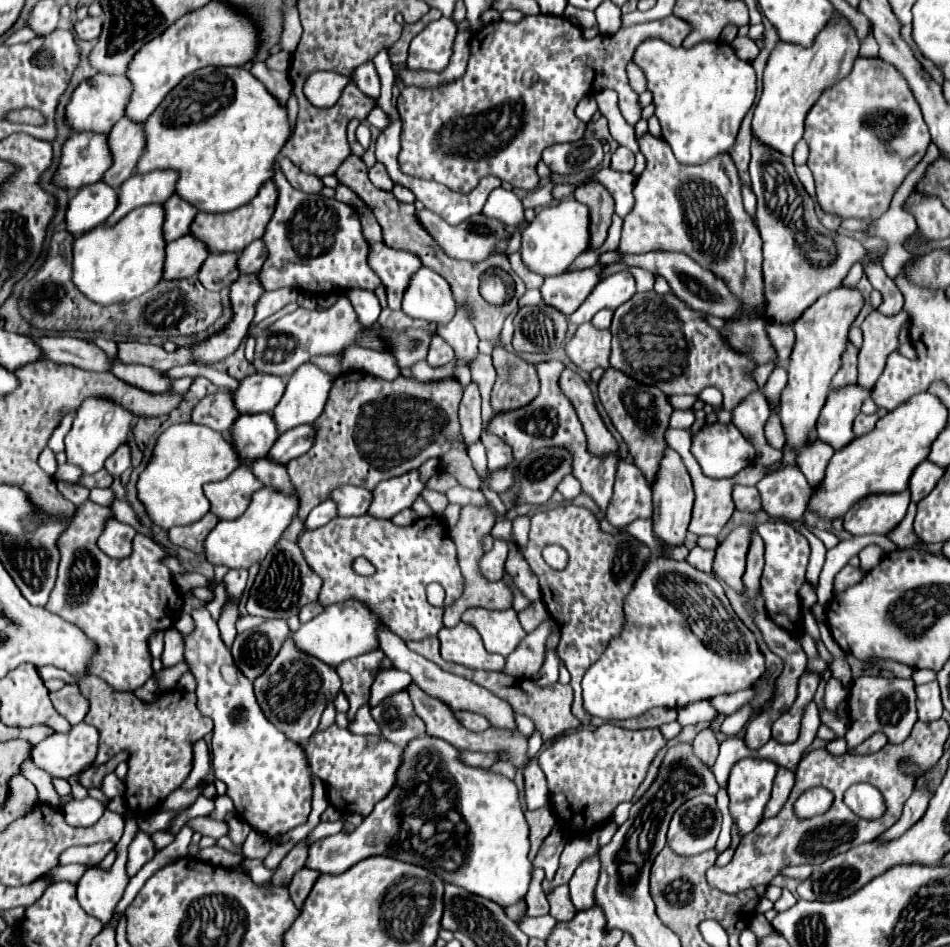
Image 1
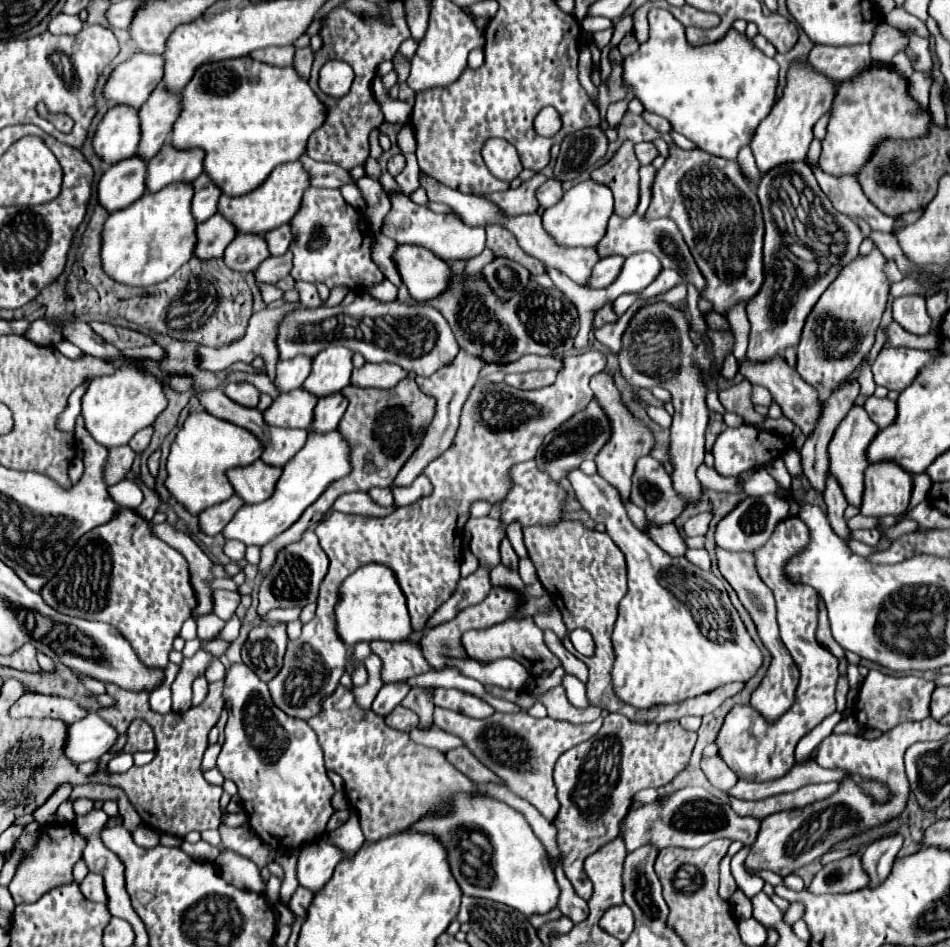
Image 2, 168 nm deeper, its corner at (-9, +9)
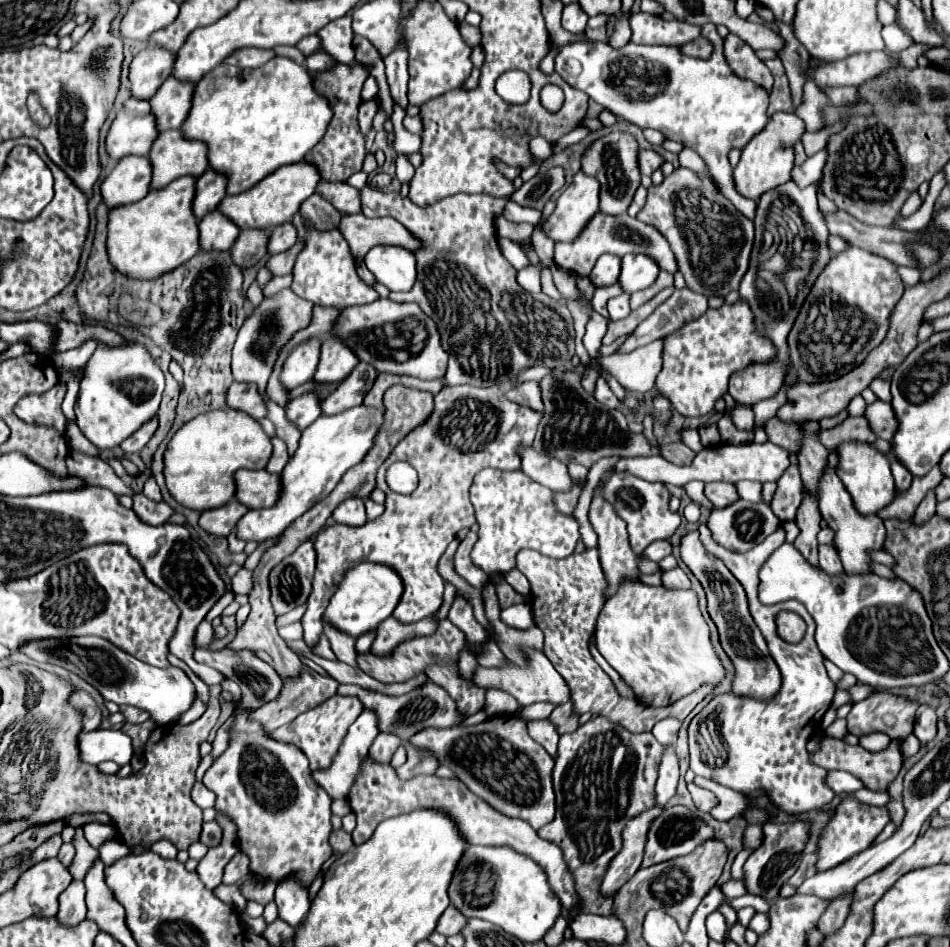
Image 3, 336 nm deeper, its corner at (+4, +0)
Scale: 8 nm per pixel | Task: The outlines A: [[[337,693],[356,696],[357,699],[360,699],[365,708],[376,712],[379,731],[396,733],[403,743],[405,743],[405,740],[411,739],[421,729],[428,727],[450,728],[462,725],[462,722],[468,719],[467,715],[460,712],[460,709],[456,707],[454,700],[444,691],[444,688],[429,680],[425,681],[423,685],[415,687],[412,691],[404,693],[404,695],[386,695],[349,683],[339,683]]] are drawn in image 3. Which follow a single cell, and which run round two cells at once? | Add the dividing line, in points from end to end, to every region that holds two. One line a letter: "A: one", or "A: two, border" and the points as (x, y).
A: one

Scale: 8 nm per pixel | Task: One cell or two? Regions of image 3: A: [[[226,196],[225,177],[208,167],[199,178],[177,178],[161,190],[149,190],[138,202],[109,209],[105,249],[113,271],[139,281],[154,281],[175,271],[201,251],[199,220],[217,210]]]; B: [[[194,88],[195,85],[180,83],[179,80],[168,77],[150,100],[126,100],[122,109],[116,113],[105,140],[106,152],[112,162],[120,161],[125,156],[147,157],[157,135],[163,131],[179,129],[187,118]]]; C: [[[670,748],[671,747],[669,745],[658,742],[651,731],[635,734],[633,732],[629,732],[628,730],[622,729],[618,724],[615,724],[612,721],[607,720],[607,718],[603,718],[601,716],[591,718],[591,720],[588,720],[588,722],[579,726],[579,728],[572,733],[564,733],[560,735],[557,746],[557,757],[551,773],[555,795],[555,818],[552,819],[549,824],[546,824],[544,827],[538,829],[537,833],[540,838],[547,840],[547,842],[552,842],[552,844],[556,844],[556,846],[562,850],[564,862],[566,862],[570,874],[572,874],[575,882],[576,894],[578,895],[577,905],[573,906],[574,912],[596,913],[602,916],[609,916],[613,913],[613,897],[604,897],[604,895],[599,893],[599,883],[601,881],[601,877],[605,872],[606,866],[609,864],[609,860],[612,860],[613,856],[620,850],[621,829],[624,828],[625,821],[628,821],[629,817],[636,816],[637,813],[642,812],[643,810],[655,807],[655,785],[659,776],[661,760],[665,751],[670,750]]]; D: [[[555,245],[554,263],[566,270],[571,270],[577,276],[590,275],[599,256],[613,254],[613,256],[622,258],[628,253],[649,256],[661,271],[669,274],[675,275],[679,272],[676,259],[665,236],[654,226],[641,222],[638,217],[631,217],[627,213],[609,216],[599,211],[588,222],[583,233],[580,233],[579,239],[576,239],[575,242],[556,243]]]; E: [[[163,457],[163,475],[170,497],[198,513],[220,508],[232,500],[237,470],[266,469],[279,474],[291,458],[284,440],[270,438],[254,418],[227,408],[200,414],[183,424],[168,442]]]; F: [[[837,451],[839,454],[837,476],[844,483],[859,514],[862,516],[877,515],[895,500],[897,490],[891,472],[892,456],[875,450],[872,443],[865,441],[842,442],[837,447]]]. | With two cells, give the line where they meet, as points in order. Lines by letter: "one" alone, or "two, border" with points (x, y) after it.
A: two, border (196, 178), (194, 180), (191, 210), (198, 221)
B: two, border (146, 101), (149, 103), (157, 134)
C: one
D: one
E: two, border (272, 438), (270, 440), (272, 449), (265, 468)
F: one

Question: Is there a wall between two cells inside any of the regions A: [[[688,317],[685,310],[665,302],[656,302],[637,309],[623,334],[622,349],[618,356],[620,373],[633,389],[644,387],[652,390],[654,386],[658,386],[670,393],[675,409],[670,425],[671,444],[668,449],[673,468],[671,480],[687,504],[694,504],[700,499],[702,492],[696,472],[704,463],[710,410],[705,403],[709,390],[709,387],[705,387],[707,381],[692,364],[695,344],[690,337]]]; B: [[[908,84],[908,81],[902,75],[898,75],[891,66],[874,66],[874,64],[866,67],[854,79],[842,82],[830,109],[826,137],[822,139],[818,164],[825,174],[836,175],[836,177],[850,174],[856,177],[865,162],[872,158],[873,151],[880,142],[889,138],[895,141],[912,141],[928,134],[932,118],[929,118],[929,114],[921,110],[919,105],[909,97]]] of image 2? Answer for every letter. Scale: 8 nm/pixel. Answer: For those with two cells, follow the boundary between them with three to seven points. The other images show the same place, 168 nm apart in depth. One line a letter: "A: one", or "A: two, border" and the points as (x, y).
A: one
B: one

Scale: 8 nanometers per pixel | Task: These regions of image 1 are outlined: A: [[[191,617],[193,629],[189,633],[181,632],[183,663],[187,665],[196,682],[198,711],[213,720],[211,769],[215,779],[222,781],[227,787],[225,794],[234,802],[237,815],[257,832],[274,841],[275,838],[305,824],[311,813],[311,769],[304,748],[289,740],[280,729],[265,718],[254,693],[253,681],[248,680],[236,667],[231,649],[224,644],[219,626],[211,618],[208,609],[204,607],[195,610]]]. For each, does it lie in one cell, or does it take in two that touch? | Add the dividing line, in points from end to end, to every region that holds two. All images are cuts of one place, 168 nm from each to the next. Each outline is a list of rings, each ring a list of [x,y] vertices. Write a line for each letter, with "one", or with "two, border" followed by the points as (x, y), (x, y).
A: one

